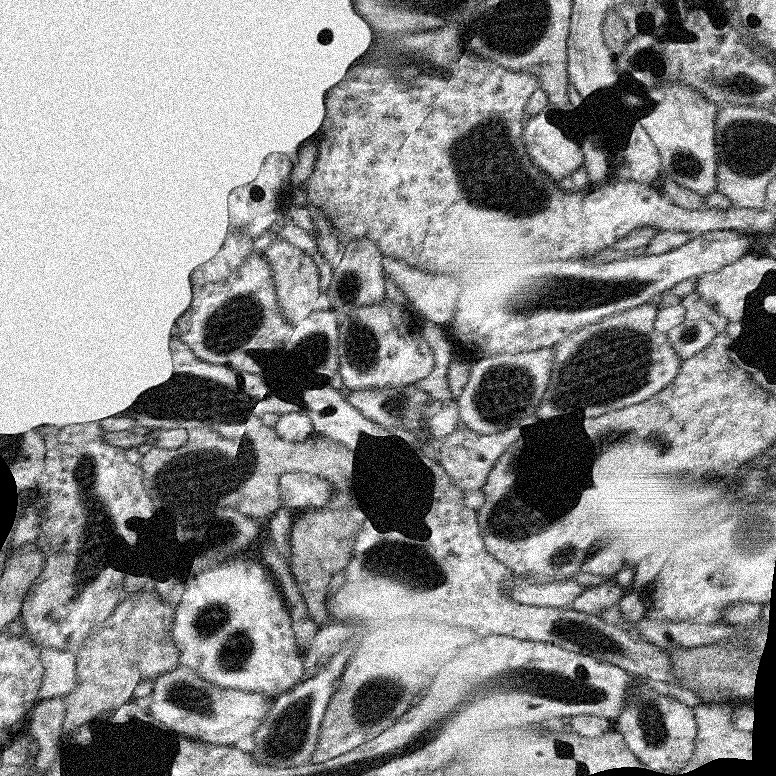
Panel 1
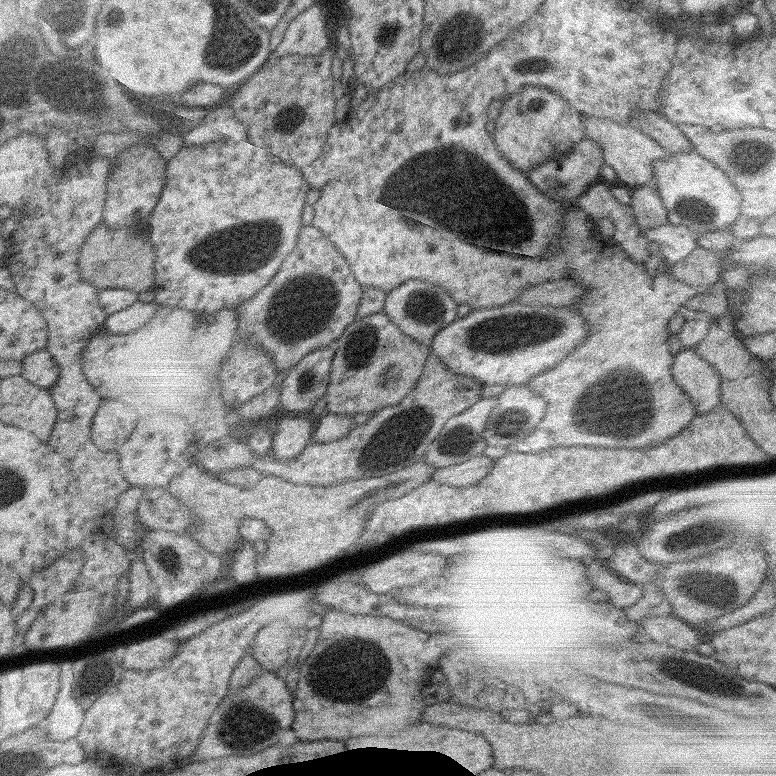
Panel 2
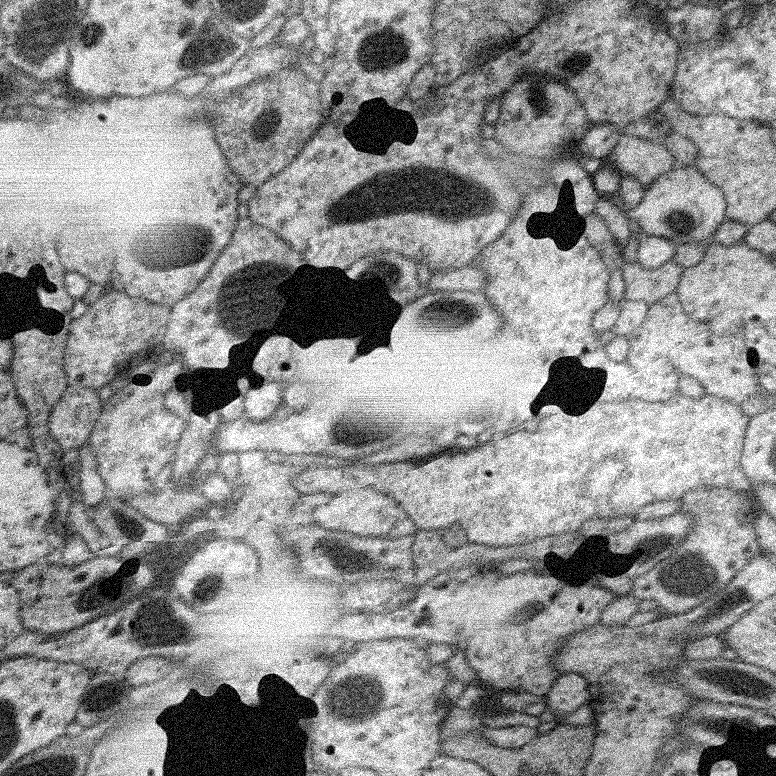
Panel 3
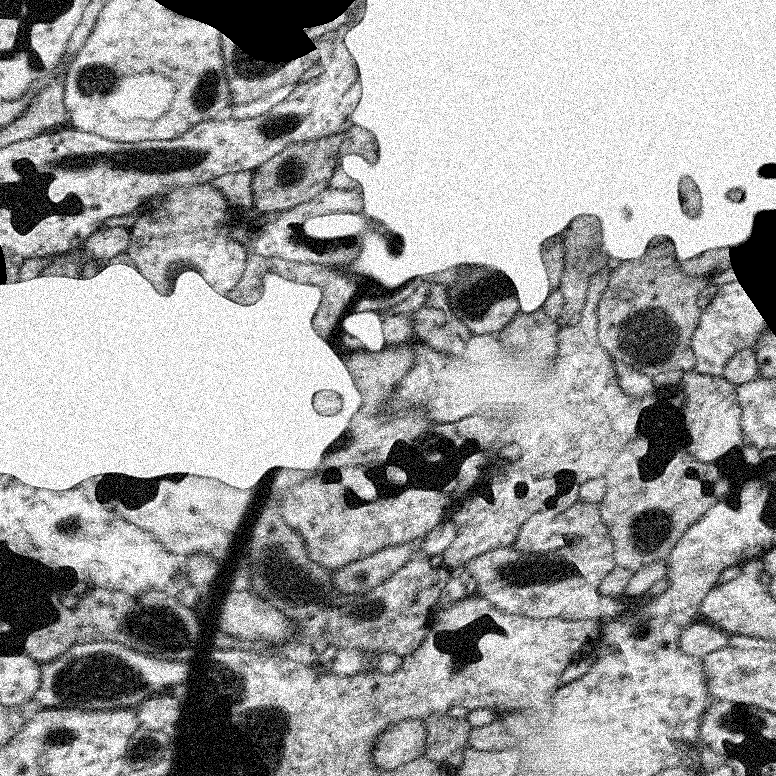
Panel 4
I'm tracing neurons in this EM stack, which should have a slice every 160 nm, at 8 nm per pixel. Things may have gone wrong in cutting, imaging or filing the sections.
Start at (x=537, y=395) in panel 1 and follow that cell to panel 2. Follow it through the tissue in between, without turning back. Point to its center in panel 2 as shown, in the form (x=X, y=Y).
(x=516, y=417)

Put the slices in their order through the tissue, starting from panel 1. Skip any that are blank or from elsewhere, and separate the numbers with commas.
1, 2, 3, 4

